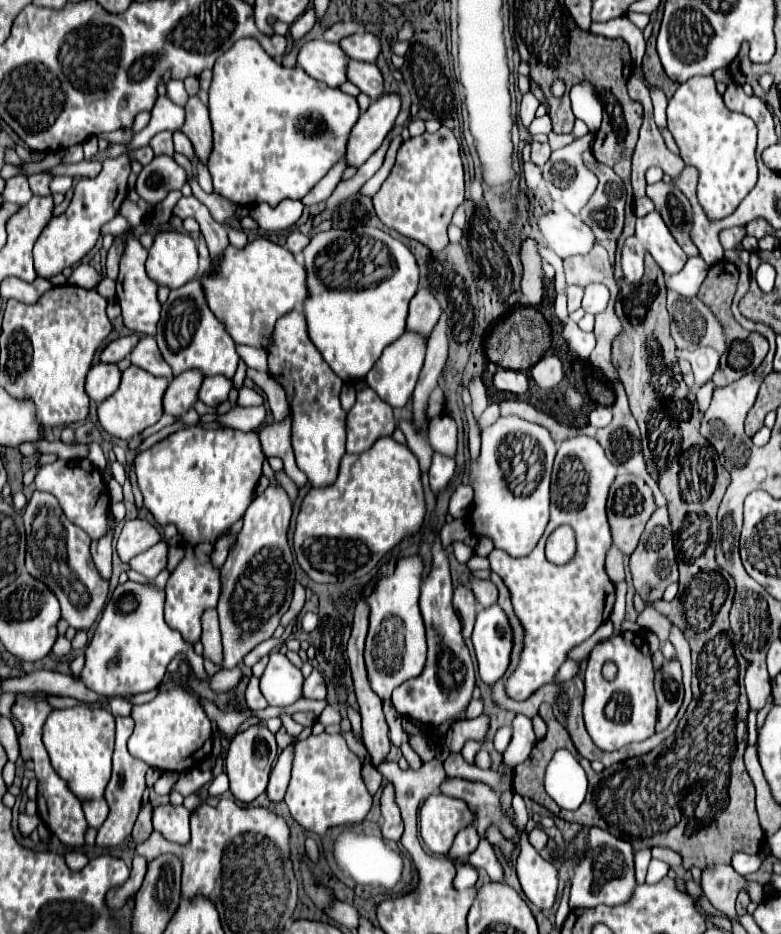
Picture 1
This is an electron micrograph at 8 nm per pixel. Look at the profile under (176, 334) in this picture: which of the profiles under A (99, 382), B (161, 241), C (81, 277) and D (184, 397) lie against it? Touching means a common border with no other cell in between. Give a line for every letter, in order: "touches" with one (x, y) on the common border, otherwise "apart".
A: apart
B: touches (183, 284)
C: apart
D: touches (190, 369)

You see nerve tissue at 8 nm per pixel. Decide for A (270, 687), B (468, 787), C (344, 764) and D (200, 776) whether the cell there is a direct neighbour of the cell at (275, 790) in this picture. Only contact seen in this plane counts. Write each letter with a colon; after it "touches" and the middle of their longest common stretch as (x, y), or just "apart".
A: apart
B: apart
C: touches (290, 772)
D: apart

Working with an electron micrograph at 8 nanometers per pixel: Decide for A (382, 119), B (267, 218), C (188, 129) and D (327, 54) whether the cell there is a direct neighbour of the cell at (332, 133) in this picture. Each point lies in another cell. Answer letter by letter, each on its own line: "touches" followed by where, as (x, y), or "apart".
A: touches (349, 135)
B: touches (278, 204)
C: touches (211, 133)
D: touches (316, 78)

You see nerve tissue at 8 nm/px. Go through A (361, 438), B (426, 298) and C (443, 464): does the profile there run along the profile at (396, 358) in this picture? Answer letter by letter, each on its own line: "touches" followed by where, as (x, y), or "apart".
A: touches (379, 396)
B: touches (417, 334)
C: apart

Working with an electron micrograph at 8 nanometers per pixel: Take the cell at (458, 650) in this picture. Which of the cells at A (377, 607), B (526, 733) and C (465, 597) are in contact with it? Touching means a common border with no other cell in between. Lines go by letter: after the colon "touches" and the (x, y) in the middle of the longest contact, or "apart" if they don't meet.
A: touches (425, 641)
B: apart
C: touches (457, 616)

